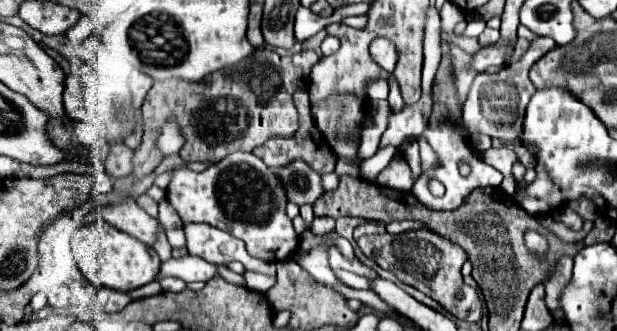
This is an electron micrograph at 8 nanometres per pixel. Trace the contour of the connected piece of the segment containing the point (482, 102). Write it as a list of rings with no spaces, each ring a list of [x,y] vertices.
[[[536,38],[532,40],[528,52],[510,68],[504,68],[496,74],[478,74],[472,82],[470,94],[464,102],[464,114],[462,114],[462,122],[468,128],[468,132],[480,132],[480,134],[488,134],[492,138],[498,138],[506,144],[514,144],[518,142],[518,134],[522,132],[522,118],[524,118],[524,110],[528,100],[534,96],[536,88],[532,84],[532,80],[528,78],[528,72],[532,68],[534,62],[538,62],[546,52],[550,52],[556,46],[556,42],[552,38]]]

